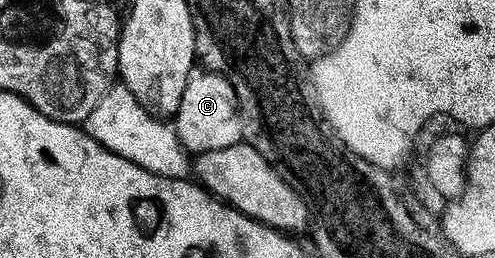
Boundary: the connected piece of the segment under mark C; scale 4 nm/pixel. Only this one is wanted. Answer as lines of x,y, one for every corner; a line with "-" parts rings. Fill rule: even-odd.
193,72
186,83
186,91
182,91
182,103
175,111
174,128
181,146
192,155
237,144
242,137
240,110
236,108
236,93
230,82
216,73

